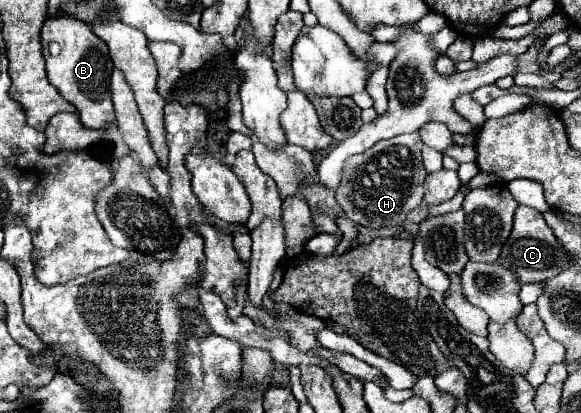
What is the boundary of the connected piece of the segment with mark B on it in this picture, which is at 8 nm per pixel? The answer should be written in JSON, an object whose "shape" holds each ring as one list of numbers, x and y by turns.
{"shape":[[48,17,42,25,40,39,48,79,62,93,62,97,78,109,82,125,94,129,110,125,110,121,114,121,114,105,110,95,112,59,104,41,92,33,90,25,76,21,76,17]]}

